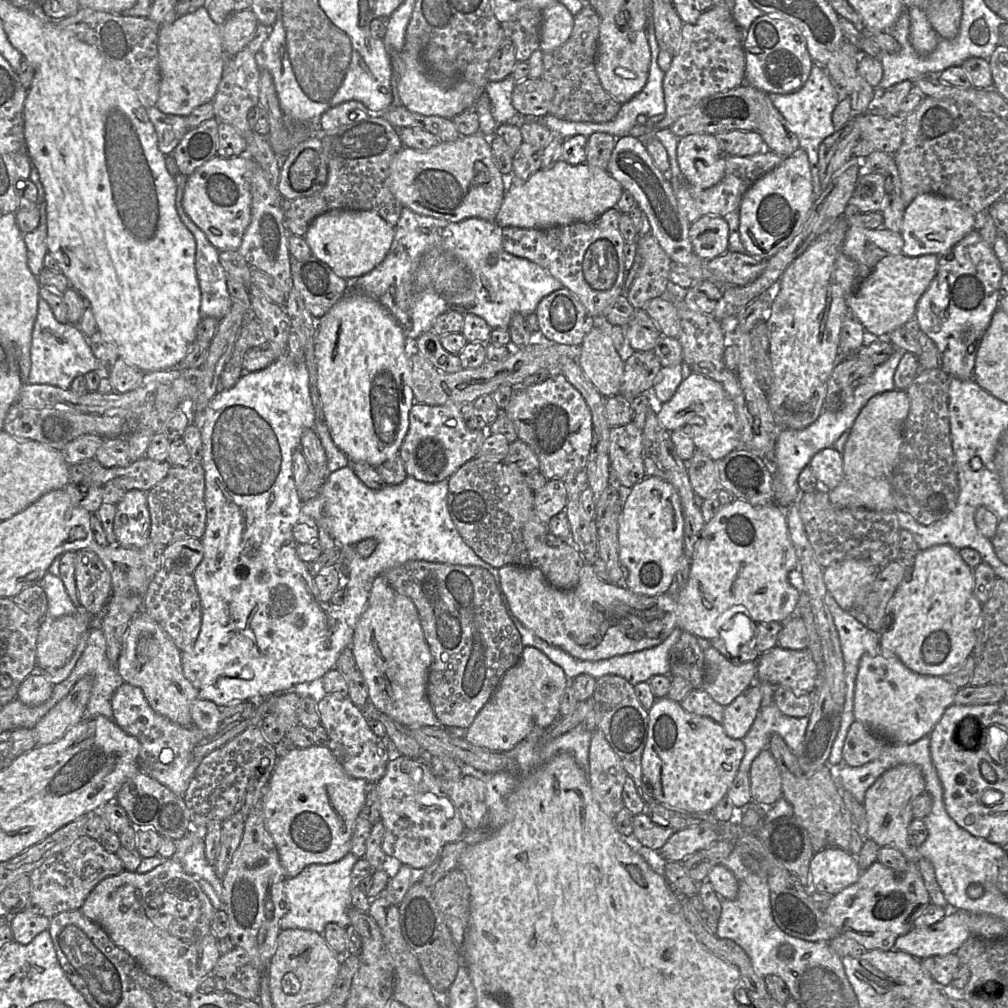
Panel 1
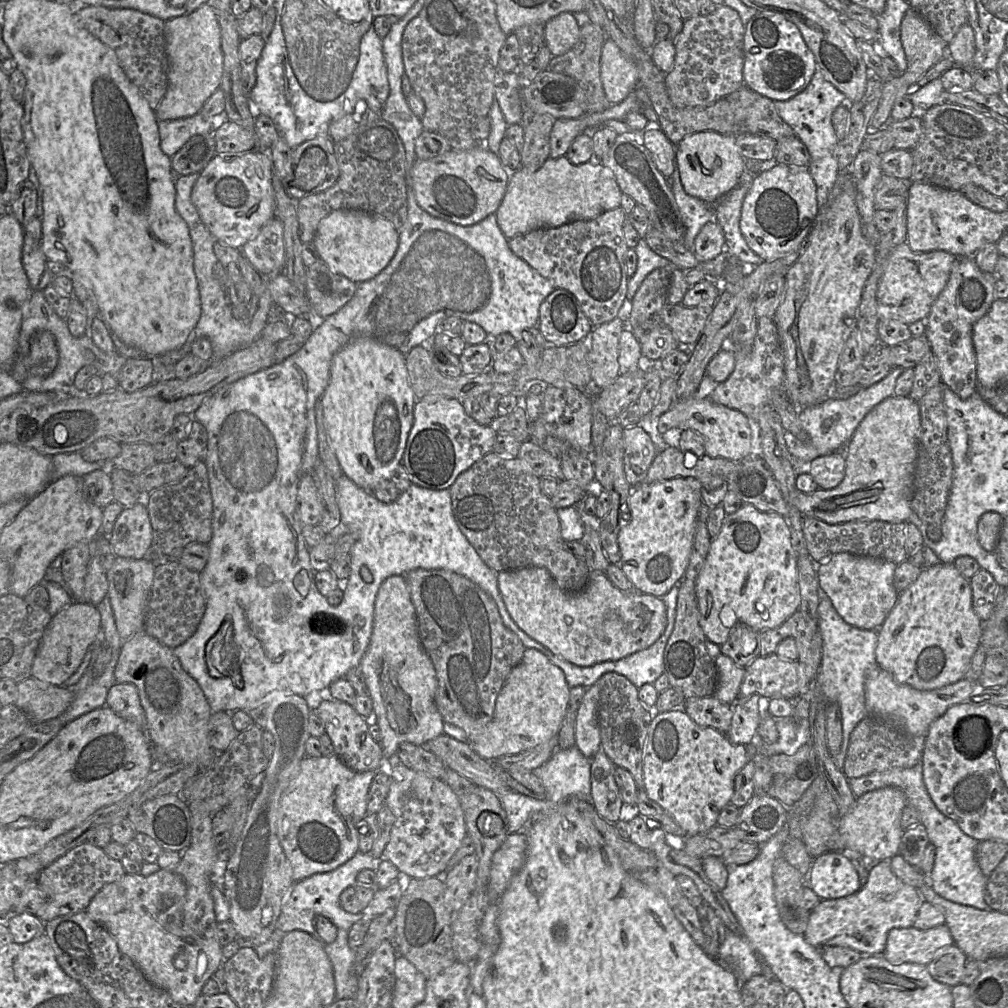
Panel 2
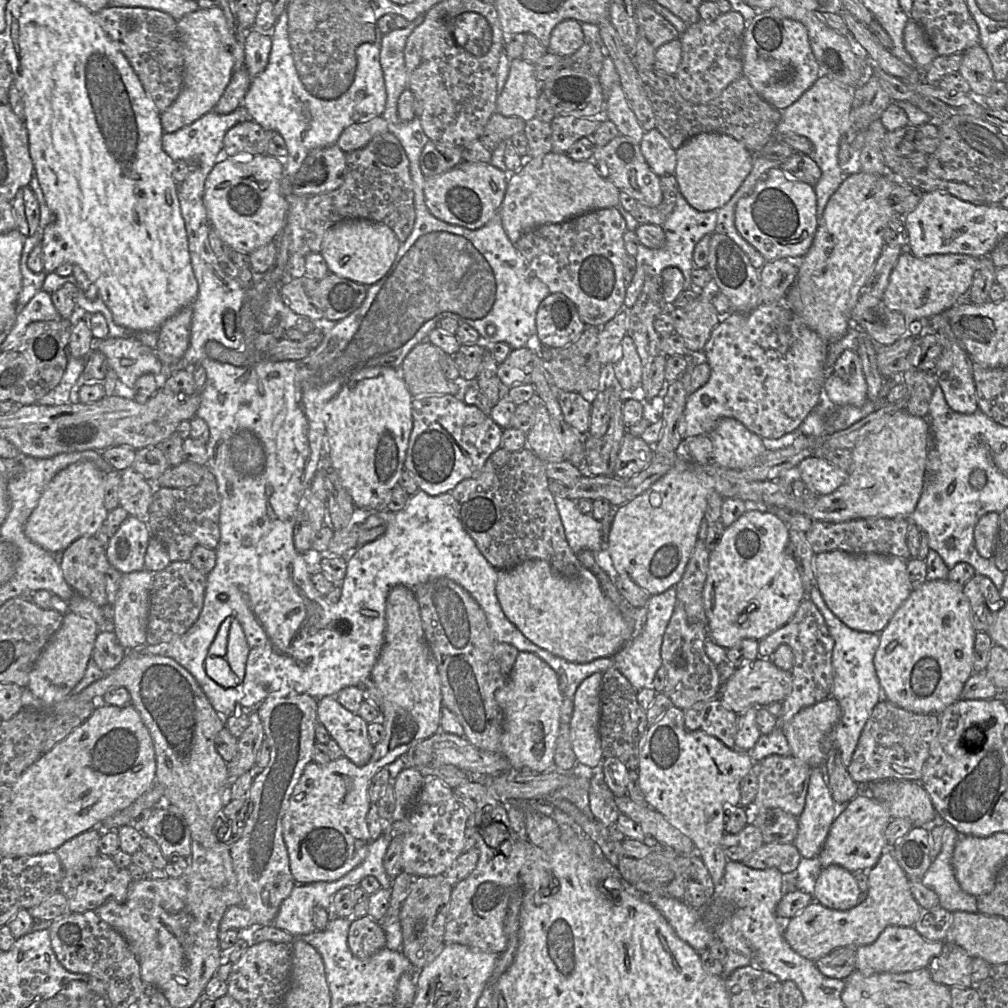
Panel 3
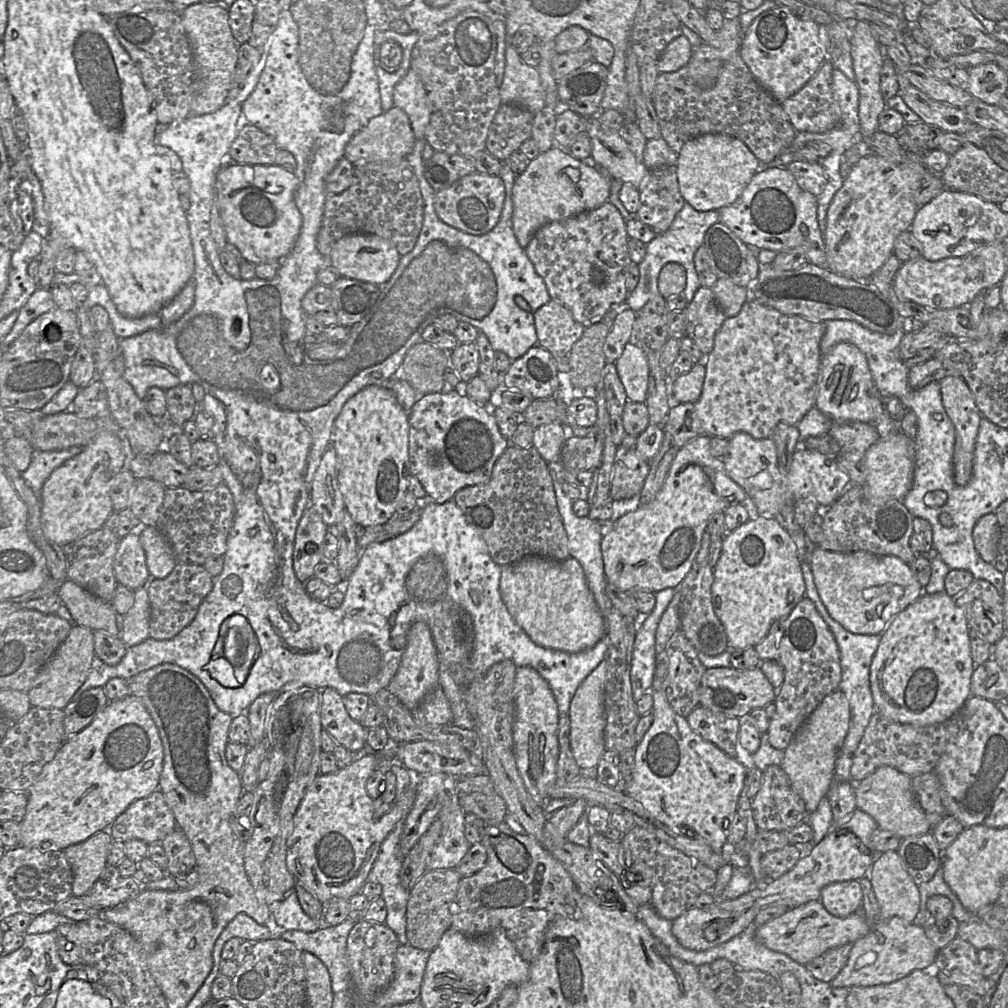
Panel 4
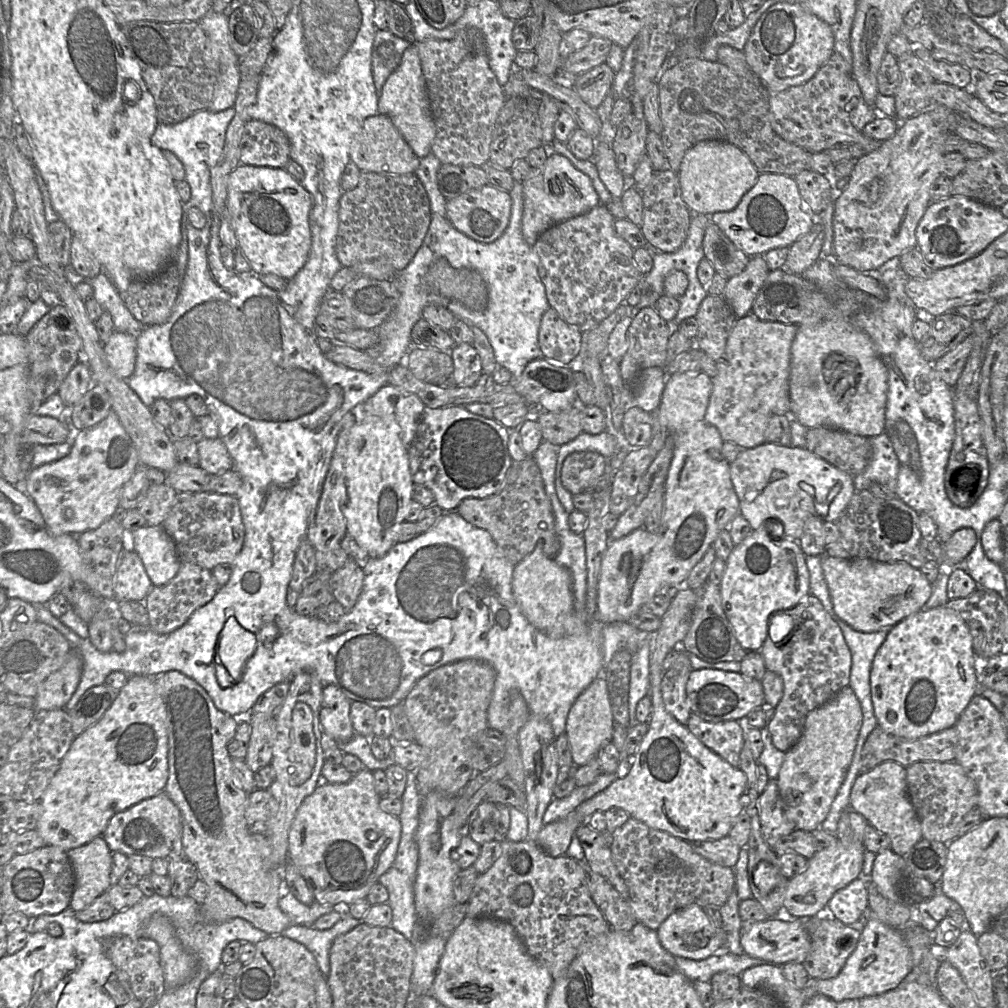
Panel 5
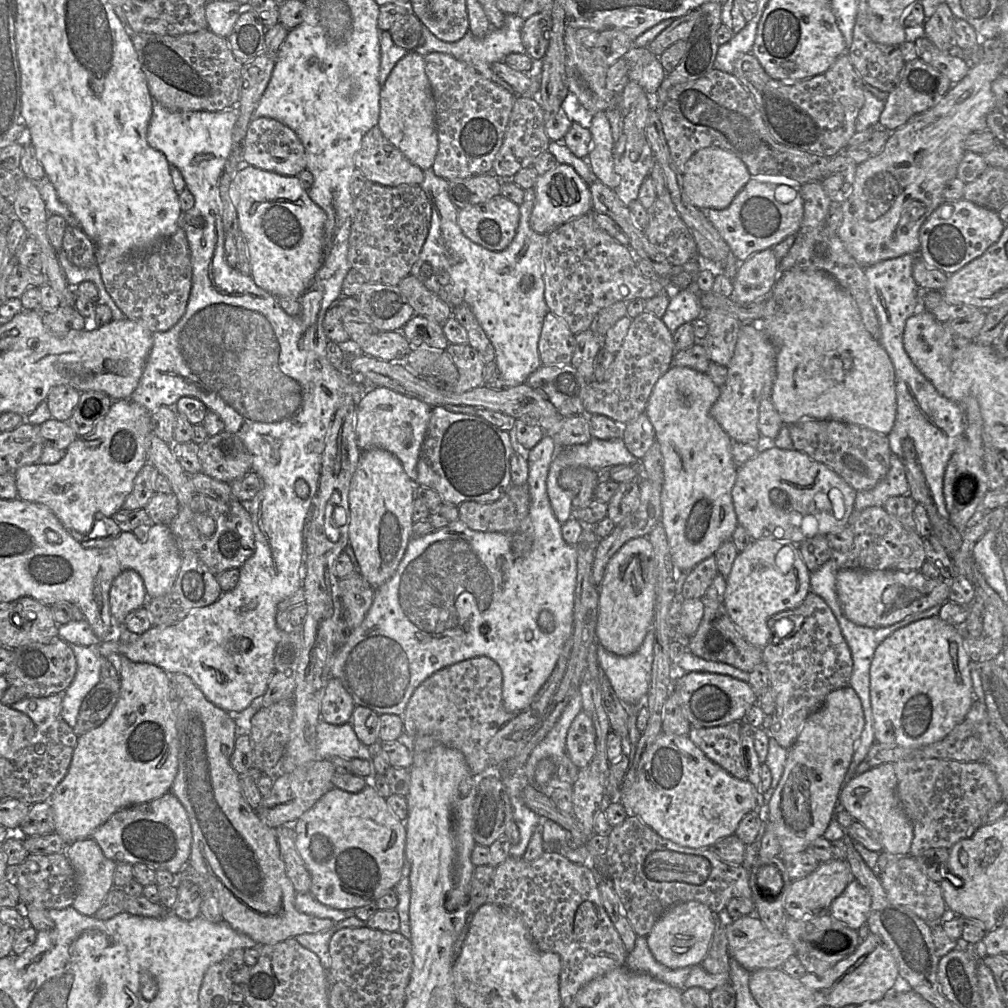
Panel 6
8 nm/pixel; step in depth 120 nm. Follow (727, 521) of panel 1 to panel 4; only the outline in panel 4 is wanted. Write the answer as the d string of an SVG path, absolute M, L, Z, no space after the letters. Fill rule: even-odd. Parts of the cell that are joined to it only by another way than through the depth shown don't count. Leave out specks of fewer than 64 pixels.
M762 515L726 532L713 577L712 606L725 629L728 650L758 645L773 622L787 616L805 596L801 561L792 538L778 520ZM533 555L501 567L502 600L515 622L537 645L576 653L593 647L606 635L605 619L575 558L558 561Z

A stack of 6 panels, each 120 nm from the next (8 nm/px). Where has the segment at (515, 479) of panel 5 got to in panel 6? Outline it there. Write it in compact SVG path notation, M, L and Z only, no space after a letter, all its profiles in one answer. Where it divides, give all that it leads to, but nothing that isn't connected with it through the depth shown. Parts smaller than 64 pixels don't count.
M528 483L511 485L504 496L495 502L466 501L458 506L459 520L479 532L504 532L511 536L511 551L516 557L527 555L533 545L533 526L529 518L530 494Z

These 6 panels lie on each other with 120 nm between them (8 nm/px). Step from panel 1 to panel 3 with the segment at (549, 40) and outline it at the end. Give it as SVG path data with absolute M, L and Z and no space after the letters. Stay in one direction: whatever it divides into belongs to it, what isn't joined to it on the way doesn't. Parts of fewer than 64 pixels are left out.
M566 19L558 23L552 30L548 52L567 57L579 50L584 42L581 23L575 19Z

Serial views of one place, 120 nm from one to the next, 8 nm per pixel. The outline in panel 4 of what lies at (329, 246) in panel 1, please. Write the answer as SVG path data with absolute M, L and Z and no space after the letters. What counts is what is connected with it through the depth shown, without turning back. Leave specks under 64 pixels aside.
M354 233L340 238L333 246L329 263L341 277L380 285L387 282L396 270L400 254L388 239L377 235Z

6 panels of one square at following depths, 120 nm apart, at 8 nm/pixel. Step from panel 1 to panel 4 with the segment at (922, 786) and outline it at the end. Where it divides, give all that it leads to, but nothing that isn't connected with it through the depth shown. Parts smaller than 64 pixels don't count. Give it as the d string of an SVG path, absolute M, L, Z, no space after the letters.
M856 808L845 821L836 823L819 844L805 850L789 872L776 880L754 886L751 891L736 899L717 899L709 909L686 910L672 921L672 934L684 948L704 951L740 934L754 922L756 915L764 907L771 904L798 907L810 901L820 900L821 890L828 884L859 880L876 858L871 835L877 827L873 817Z

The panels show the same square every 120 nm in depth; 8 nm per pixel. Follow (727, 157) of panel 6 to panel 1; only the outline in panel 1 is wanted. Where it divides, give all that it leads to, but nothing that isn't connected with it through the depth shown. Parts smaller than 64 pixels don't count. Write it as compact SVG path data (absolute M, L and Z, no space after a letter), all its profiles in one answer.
M690 134L679 138L677 162L686 182L706 189L724 176L725 153L712 134Z

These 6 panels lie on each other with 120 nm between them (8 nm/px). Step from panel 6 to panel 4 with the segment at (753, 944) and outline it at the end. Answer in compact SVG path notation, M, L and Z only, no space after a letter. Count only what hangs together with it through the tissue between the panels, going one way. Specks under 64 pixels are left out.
M818 900L791 908L782 916L758 926L756 937L770 950L783 953L797 963L807 965L828 949L853 944L867 935L870 929L871 924L861 911L839 918L830 914Z

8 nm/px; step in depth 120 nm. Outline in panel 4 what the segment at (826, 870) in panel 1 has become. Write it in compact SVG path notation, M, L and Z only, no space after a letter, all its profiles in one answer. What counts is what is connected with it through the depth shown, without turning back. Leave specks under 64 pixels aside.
M858 880L834 882L821 890L820 902L833 916L848 917L862 912L862 889Z

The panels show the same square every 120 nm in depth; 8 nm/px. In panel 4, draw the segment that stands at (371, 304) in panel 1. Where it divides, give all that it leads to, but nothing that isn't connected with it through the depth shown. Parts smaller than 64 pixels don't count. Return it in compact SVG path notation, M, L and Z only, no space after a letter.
M371 385L343 406L333 424L331 445L337 457L337 478L346 511L359 528L385 524L408 491L409 418L393 391Z

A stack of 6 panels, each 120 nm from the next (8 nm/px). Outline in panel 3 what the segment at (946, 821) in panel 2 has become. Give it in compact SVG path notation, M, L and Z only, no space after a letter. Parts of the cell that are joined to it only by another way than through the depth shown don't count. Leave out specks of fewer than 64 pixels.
M946 824L941 851L932 861L921 882L937 894L940 906L949 912L976 913L977 898L960 887L952 868L953 851L960 836L952 825Z

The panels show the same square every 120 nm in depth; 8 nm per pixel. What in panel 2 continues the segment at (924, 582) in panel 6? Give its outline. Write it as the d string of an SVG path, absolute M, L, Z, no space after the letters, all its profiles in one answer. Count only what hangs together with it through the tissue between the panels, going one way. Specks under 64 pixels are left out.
M840 552L816 565L819 587L846 623L861 629L881 626L899 596L893 585L897 564L878 557Z

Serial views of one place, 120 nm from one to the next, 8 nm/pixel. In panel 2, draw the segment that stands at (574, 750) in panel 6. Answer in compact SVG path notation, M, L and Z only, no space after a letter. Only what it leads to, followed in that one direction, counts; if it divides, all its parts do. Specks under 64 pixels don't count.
M597 684L589 687L576 712L575 746L591 759L600 749L600 728L598 723L599 690Z

